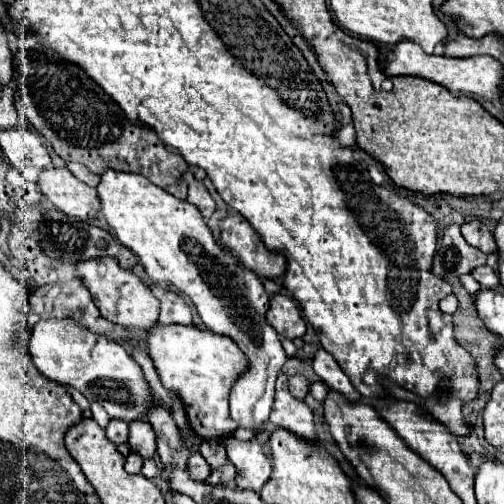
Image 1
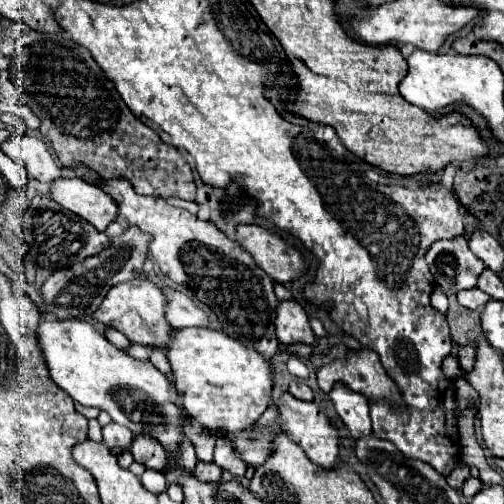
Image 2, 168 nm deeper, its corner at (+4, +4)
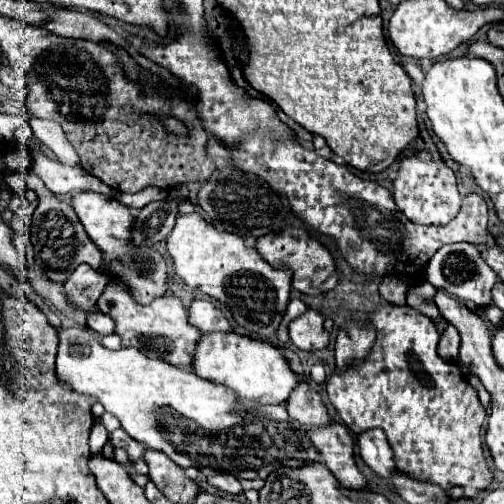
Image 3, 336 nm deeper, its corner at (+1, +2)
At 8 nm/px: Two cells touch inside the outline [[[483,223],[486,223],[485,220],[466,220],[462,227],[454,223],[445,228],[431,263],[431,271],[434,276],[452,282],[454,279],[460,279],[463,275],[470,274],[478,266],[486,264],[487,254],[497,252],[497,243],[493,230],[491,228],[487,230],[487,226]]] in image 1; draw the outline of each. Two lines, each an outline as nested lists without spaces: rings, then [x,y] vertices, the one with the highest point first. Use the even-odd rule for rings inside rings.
[[[474,219],[466,220],[466,223],[460,227],[461,235],[469,243],[469,245],[478,248],[480,252],[485,254],[493,254],[497,252],[497,243],[491,228],[487,230],[485,220]]]
[[[458,224],[445,228],[431,263],[434,276],[452,282],[487,262],[487,254],[469,245]]]

